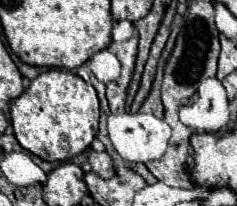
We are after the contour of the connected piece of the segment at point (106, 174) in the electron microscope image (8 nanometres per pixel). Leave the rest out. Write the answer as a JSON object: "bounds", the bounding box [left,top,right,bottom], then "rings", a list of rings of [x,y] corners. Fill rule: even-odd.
{"bounds":[88,151,114,179],"rings":[[[90,151],[88,161],[92,165],[92,171],[96,175],[100,175],[102,179],[110,179],[114,175],[114,165],[112,165],[112,159],[110,159],[110,155],[106,151],[102,151],[102,153]]]}

